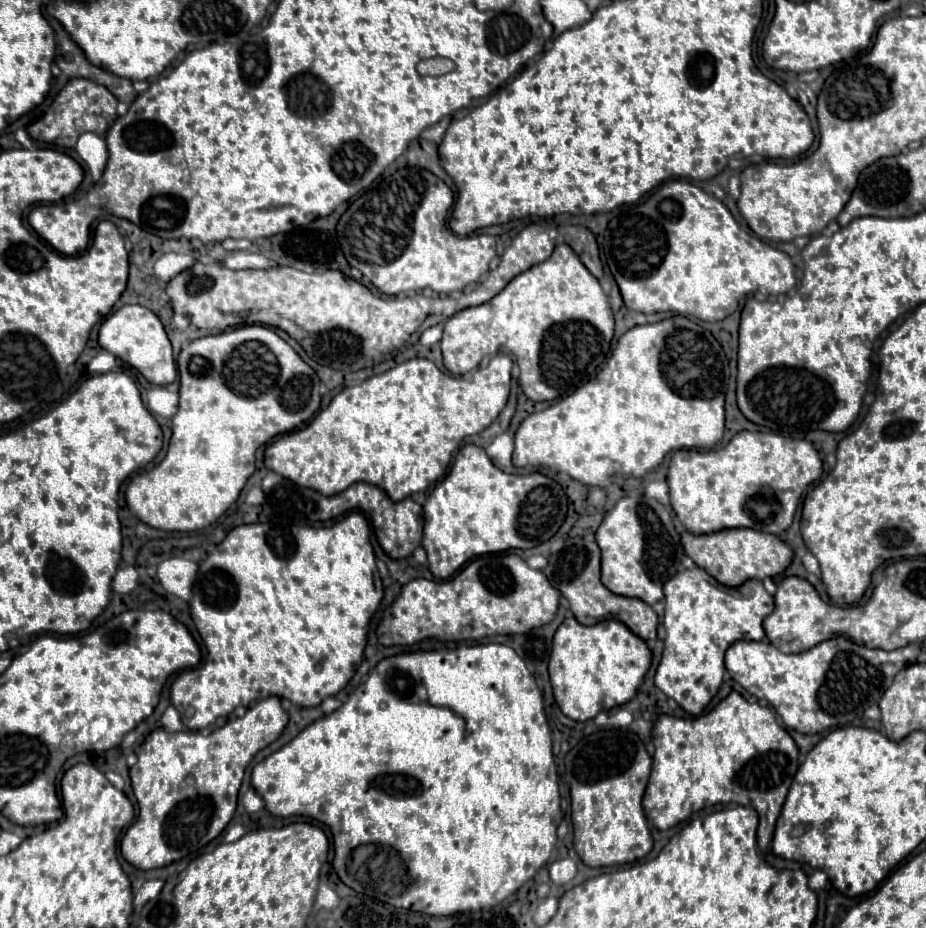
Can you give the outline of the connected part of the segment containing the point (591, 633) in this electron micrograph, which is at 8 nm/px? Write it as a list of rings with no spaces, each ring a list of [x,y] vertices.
[[[567,612],[553,638],[549,676],[555,702],[571,720],[591,720],[599,712],[627,704],[641,686],[651,666],[651,650],[627,626],[615,620],[603,620],[595,626],[583,626]]]

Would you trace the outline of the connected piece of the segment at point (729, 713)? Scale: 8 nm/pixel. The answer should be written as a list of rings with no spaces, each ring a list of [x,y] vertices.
[[[731,692],[725,700],[721,700],[713,710],[695,718],[673,718],[661,716],[653,726],[653,770],[649,778],[649,786],[643,798],[645,816],[659,830],[669,830],[679,822],[687,820],[693,812],[699,812],[705,806],[715,804],[741,804],[751,806],[759,812],[759,828],[757,828],[757,844],[761,850],[769,848],[773,838],[775,822],[781,814],[787,790],[793,782],[793,776],[799,768],[799,750],[789,732],[777,724],[775,714],[769,706],[759,702],[747,702],[739,692]]]

